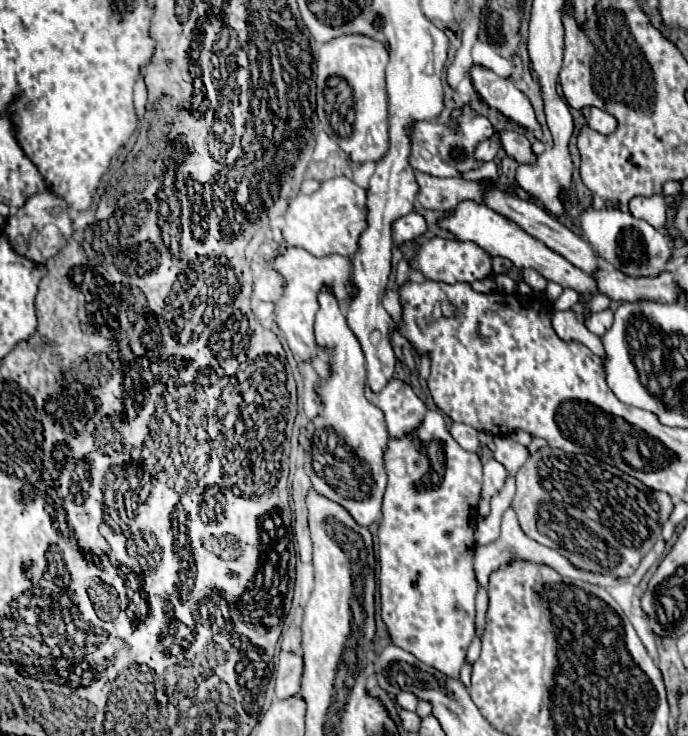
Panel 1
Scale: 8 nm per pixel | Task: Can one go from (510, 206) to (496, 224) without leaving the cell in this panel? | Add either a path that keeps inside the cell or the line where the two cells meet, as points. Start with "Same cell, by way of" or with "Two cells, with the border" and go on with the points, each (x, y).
Two cells, with the border (484, 203), (489, 208), (495, 210), (495, 212), (501, 214), (501, 216), (516, 222), (525, 232), (536, 238)

